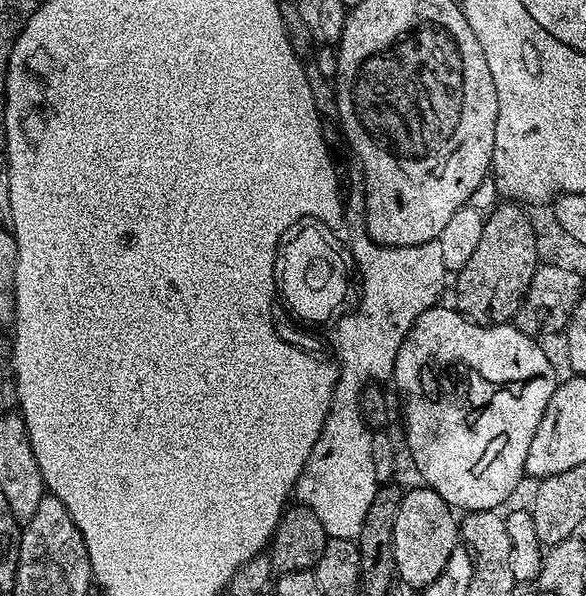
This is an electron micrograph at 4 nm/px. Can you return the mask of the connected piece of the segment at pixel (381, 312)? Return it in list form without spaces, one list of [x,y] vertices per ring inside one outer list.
[[[358,229],[351,235],[351,243],[349,239],[349,255],[359,266],[359,275],[363,278],[363,292],[359,295],[359,308],[352,315],[347,315],[343,320],[338,320],[339,328],[335,331],[335,351],[337,362],[339,364],[339,380],[335,382],[333,389],[333,397],[331,398],[331,408],[325,417],[325,425],[321,429],[321,433],[317,437],[317,445],[313,445],[313,453],[309,453],[309,461],[305,461],[305,465],[301,469],[301,477],[295,483],[293,492],[294,498],[298,502],[303,503],[309,509],[313,509],[313,513],[317,513],[321,525],[325,525],[325,533],[328,539],[353,539],[358,540],[361,533],[361,521],[365,521],[365,512],[369,509],[369,505],[373,502],[373,497],[379,492],[380,482],[377,473],[373,473],[373,445],[371,444],[372,428],[369,426],[368,420],[365,418],[361,410],[361,400],[367,383],[370,379],[387,379],[390,380],[395,373],[395,362],[397,361],[397,353],[401,349],[401,345],[405,341],[405,337],[409,333],[409,329],[417,321],[417,317],[421,317],[423,311],[427,311],[431,307],[436,306],[440,302],[439,294],[443,291],[443,282],[448,282],[449,272],[445,269],[445,261],[441,261],[441,245],[439,242],[422,243],[416,247],[386,247],[380,243],[375,243],[368,237],[366,230]]]

